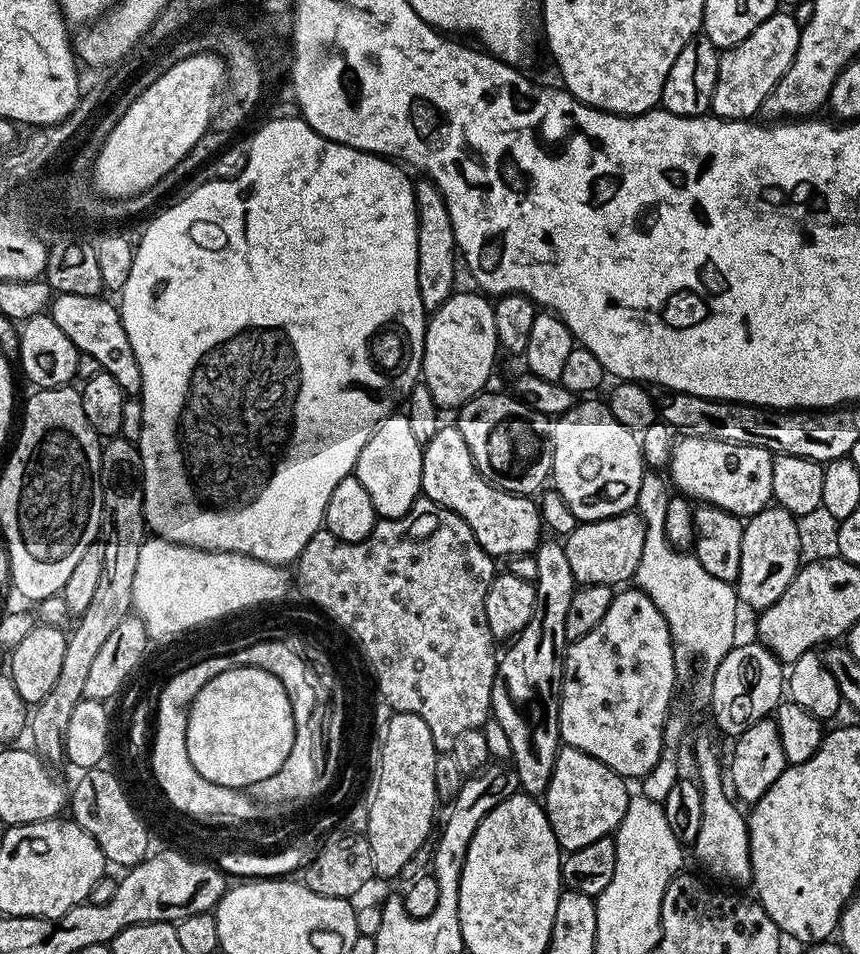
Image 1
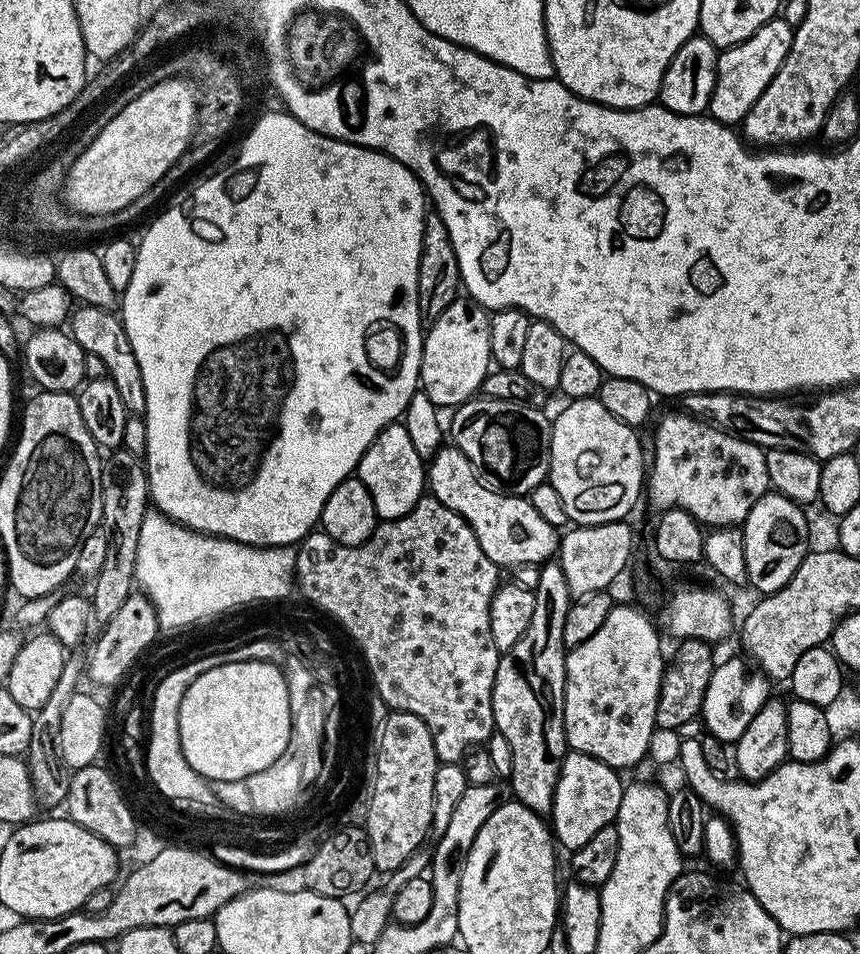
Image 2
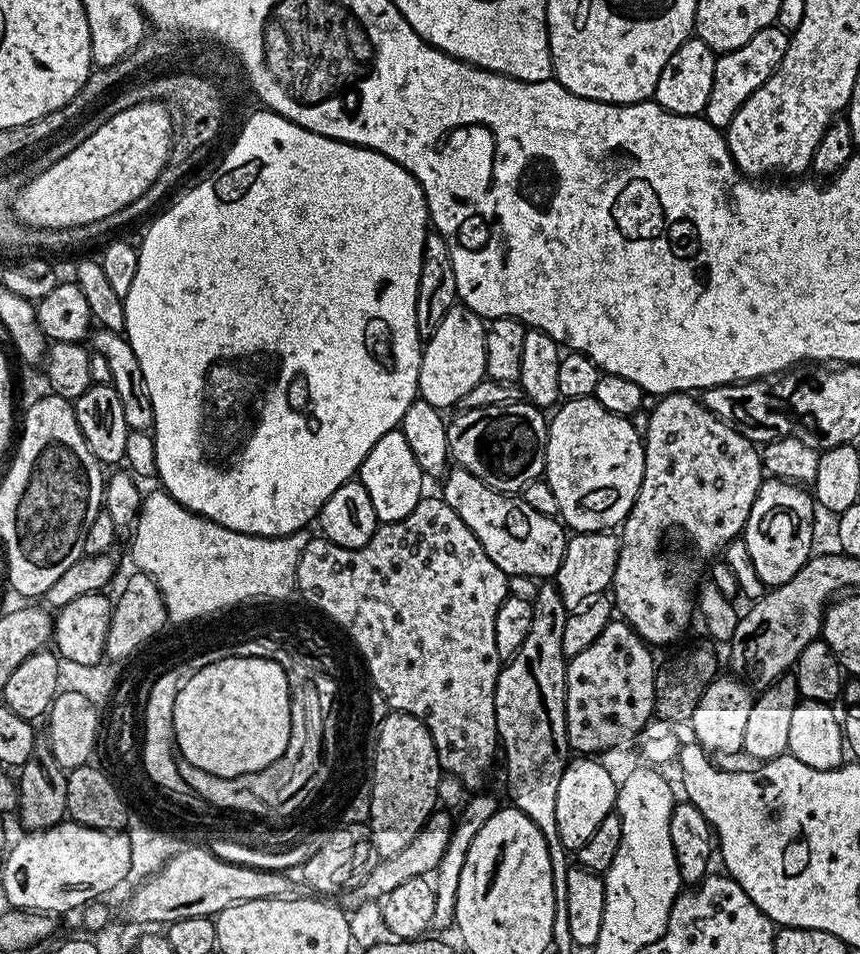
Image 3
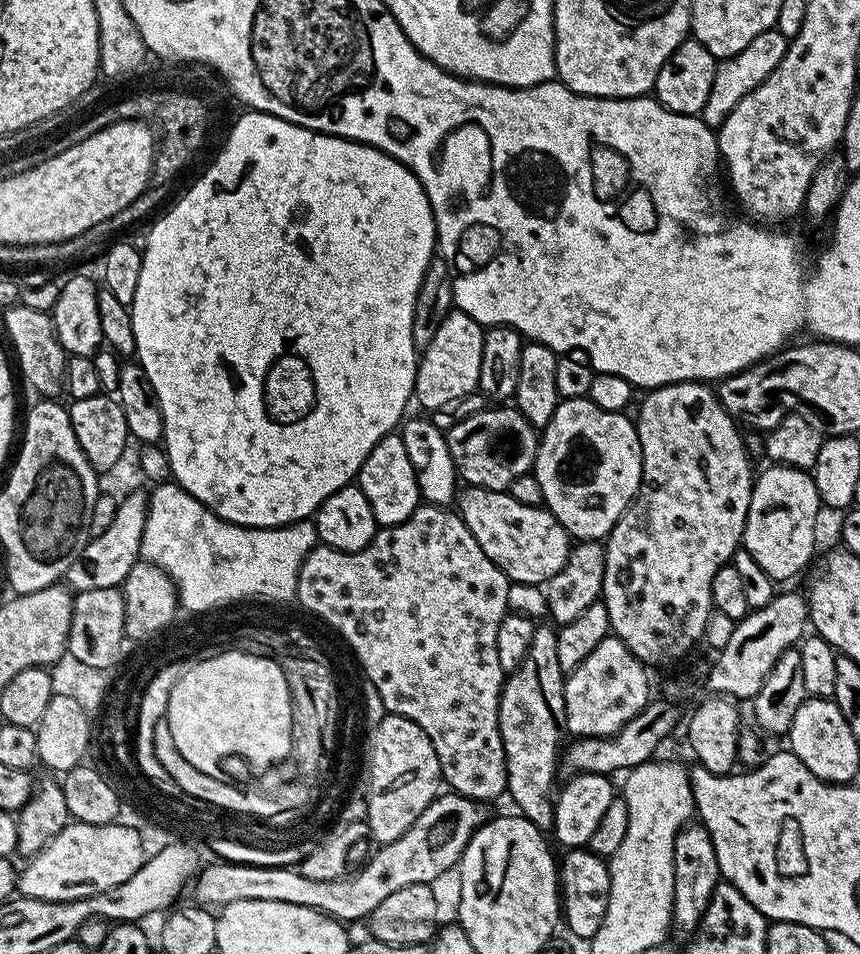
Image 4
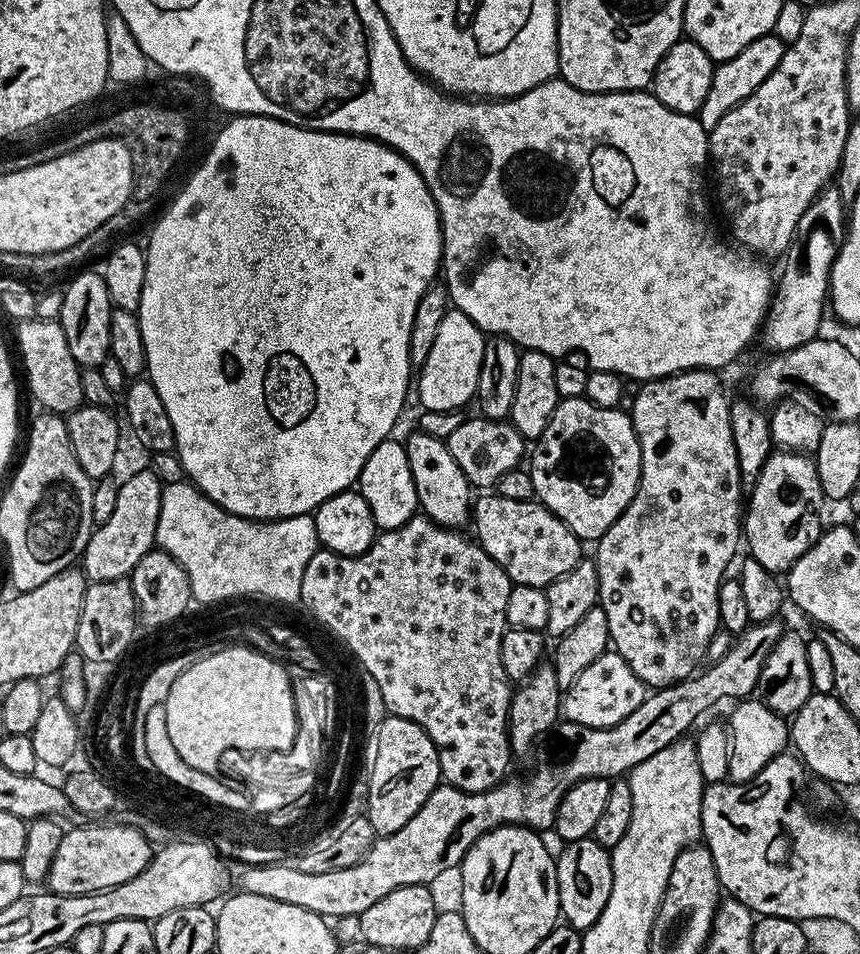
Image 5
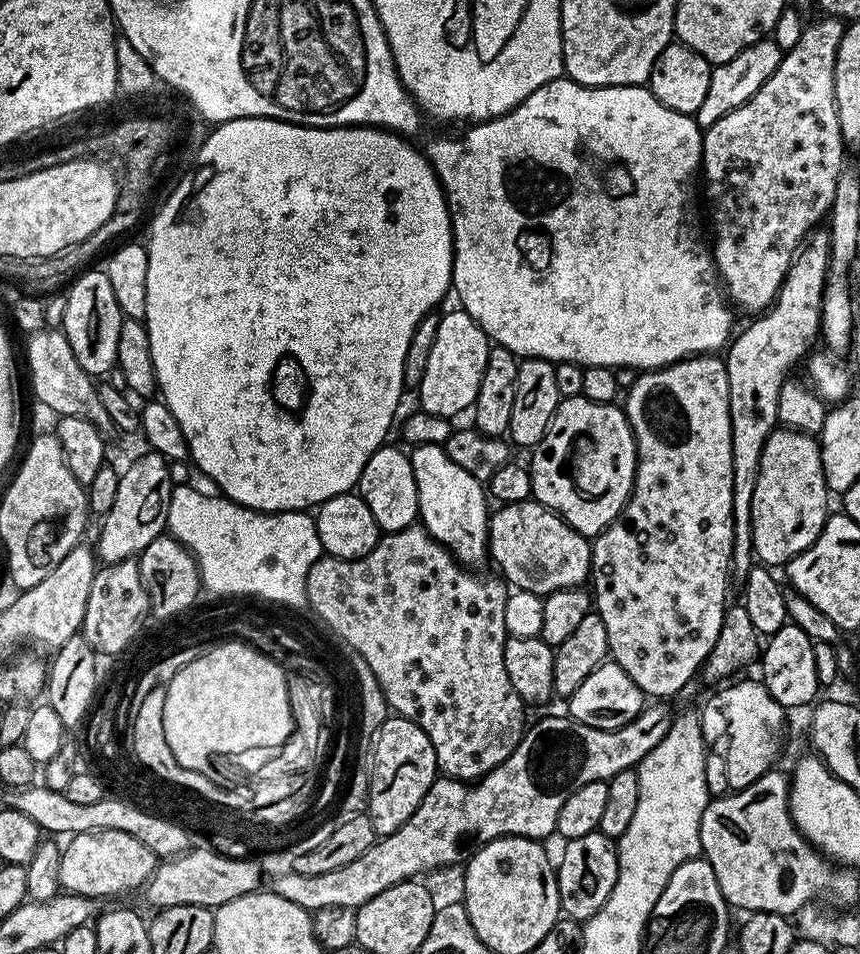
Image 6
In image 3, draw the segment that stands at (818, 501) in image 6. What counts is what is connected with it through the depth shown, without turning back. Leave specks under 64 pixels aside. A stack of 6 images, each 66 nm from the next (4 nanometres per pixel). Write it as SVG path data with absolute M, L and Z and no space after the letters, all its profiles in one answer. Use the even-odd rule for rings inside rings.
M768 478L760 485L754 506L750 506L750 518L746 518L742 538L746 542L746 550L750 550L754 570L758 570L758 578L762 578L768 588L777 588L780 584L790 582L790 578L794 578L794 574L798 574L798 570L802 570L804 563L813 555L812 508L814 509L813 497L799 484Z

